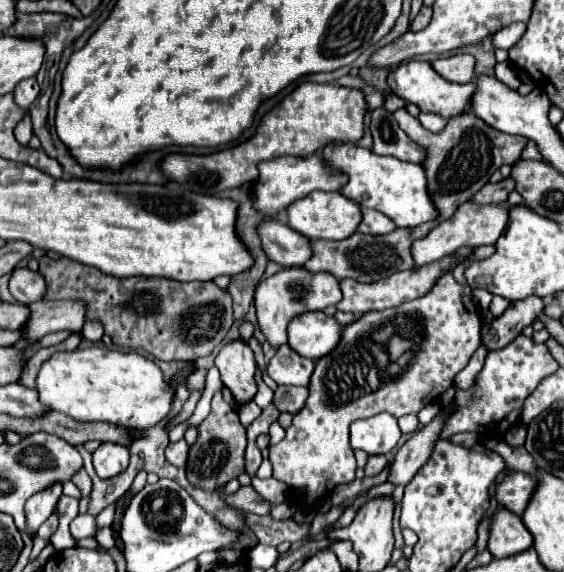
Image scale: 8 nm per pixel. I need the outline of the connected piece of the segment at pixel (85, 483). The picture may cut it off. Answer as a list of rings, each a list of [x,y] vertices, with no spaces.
[[[79,471],[79,475],[75,475],[73,483],[79,487],[79,491],[81,491],[81,495],[83,495],[83,497],[87,497],[87,495],[91,493],[93,483],[91,483],[91,479],[89,479],[89,475],[87,475],[85,471]]]

